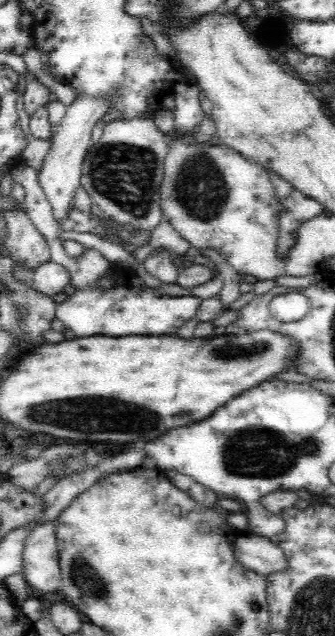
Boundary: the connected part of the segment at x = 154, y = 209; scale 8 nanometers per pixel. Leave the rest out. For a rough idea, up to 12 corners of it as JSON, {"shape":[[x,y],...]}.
{"shape":[[152,117],[108,122],[79,185],[127,228],[163,218],[169,136]]}

